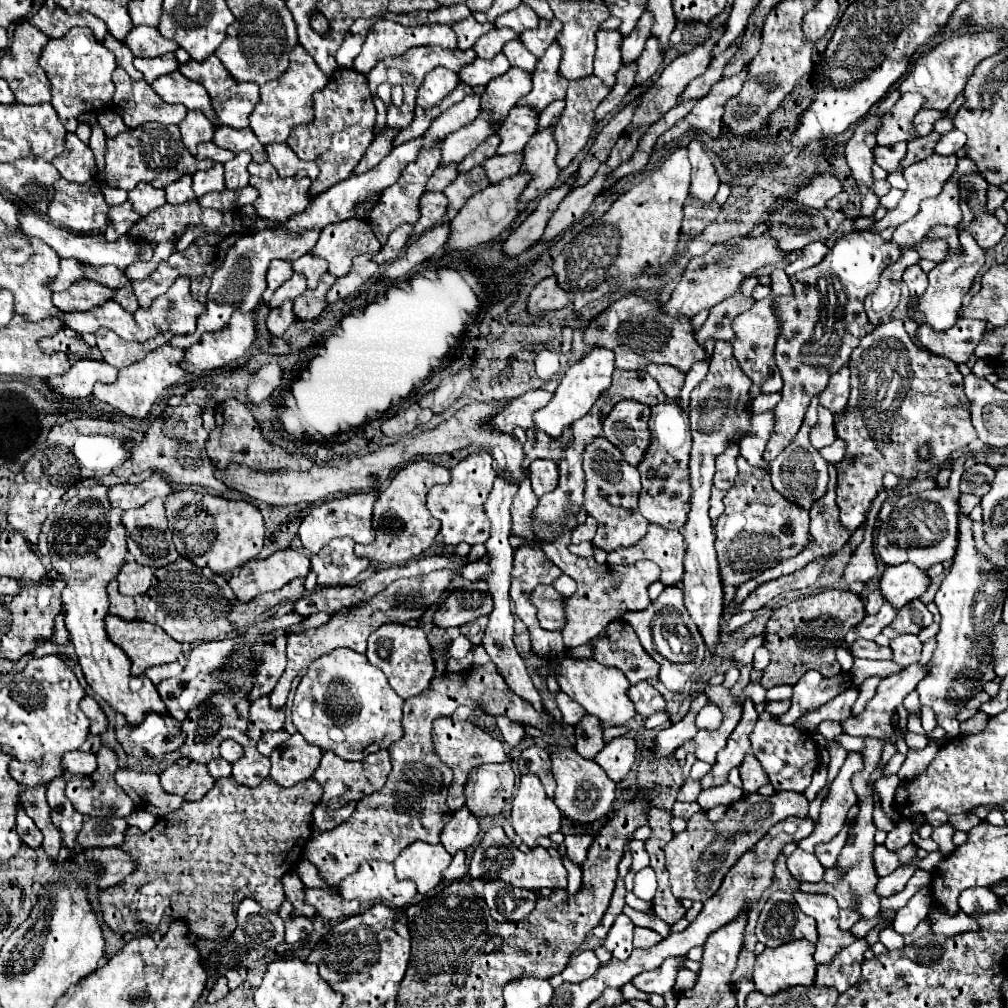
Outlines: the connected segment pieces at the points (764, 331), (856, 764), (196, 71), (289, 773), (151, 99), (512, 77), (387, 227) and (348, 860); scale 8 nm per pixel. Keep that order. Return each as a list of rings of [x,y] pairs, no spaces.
[[[776,269],[772,275],[772,293],[764,301],[756,301],[752,309],[744,311],[740,317],[734,319],[732,329],[736,333],[732,345],[734,345],[734,357],[740,365],[740,369],[752,379],[750,387],[750,399],[754,399],[760,393],[778,393],[782,389],[782,377],[778,375],[778,367],[774,367],[774,343],[778,337],[778,319],[774,317],[772,311],[772,301],[776,295],[788,295],[790,293],[790,281],[788,275],[782,269]]]
[[[850,751],[840,773],[836,775],[836,779],[830,785],[830,791],[828,791],[828,795],[822,803],[822,809],[820,809],[820,819],[818,819],[812,835],[802,839],[798,843],[798,847],[814,853],[816,845],[826,843],[838,835],[838,831],[844,827],[848,809],[858,799],[854,789],[852,789],[852,775],[862,771],[862,767],[864,767],[862,755],[858,751]]]
[[[206,57],[204,61],[194,61],[190,59],[188,63],[180,65],[178,71],[188,77],[190,81],[196,81],[200,85],[204,85],[204,89],[208,91],[210,99],[212,99],[212,107],[218,119],[218,125],[228,125],[234,129],[246,129],[248,127],[248,117],[254,111],[258,99],[260,99],[260,91],[256,83],[238,83],[232,79],[232,75],[228,73],[228,69],[214,57]]]
[[[294,733],[270,755],[270,777],[282,787],[292,787],[300,781],[310,779],[320,759],[322,749],[318,745],[308,743],[300,733]]]
[[[122,67],[114,71],[112,81],[116,85],[116,91],[112,97],[110,111],[118,113],[124,125],[130,129],[140,127],[148,121],[158,121],[162,125],[178,125],[188,113],[188,109],[182,105],[164,103],[144,79],[132,81]]]
[[[510,67],[506,75],[500,75],[486,85],[486,91],[480,97],[482,109],[484,111],[490,109],[494,111],[496,119],[504,119],[508,111],[518,103],[518,99],[530,93],[530,87],[532,87],[530,73],[518,67]]]
[[[436,139],[430,147],[424,147],[420,153],[418,153],[418,159],[408,163],[400,175],[400,179],[388,187],[384,193],[382,193],[382,199],[378,203],[378,207],[370,213],[368,221],[372,225],[372,231],[374,235],[378,237],[378,241],[384,245],[388,235],[402,223],[416,223],[418,217],[420,217],[420,211],[418,211],[418,203],[420,203],[420,197],[424,193],[424,187],[426,187],[426,181],[430,179],[430,175],[434,173],[434,169],[440,165],[440,141]]]
[[[478,663],[470,669],[466,669],[464,673],[452,673],[448,671],[446,675],[438,677],[438,679],[432,679],[430,687],[412,697],[412,699],[406,699],[404,703],[404,739],[400,739],[398,743],[394,743],[388,751],[390,751],[390,757],[392,757],[392,771],[386,779],[386,785],[382,789],[378,789],[376,793],[372,795],[366,795],[360,799],[360,803],[356,805],[356,811],[352,813],[352,817],[342,823],[340,827],[332,829],[332,831],[326,831],[326,833],[320,833],[320,835],[314,835],[308,843],[306,843],[306,849],[304,849],[304,857],[308,857],[314,865],[320,867],[320,873],[322,877],[328,881],[328,883],[340,883],[346,875],[354,873],[358,869],[358,865],[364,861],[364,859],[382,859],[382,861],[394,861],[400,851],[408,845],[412,845],[414,841],[424,841],[424,843],[440,843],[440,835],[446,827],[446,823],[450,821],[450,807],[446,805],[446,795],[448,795],[448,787],[452,783],[452,769],[448,765],[444,765],[436,751],[434,751],[434,745],[432,745],[432,723],[438,715],[452,715],[456,711],[458,705],[468,705],[472,709],[480,709],[482,713],[492,713],[492,715],[506,715],[508,719],[514,719],[516,723],[526,723],[526,725],[532,725],[532,727],[538,727],[538,729],[544,729],[548,731],[550,729],[550,723],[554,721],[546,711],[544,713],[538,713],[530,707],[530,703],[526,703],[524,699],[518,699],[518,695],[514,695],[510,689],[506,689],[506,683],[502,679],[502,675],[498,675],[494,663]]]

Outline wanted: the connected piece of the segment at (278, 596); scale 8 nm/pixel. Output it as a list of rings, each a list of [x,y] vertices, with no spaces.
[[[174,563],[154,571],[154,583],[144,593],[144,607],[140,611],[140,619],[158,625],[178,643],[192,645],[214,639],[232,639],[234,629],[239,629],[238,625],[248,629],[255,625],[255,620],[252,620],[254,616],[286,601],[294,602],[300,599],[305,592],[304,580],[305,577],[296,578],[278,591],[266,592],[249,603],[242,603],[236,599],[234,591],[222,575],[212,573],[210,569],[198,569],[192,563]]]

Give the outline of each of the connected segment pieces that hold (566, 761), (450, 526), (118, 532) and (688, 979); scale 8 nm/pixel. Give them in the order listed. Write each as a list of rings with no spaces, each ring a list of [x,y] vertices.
[[[566,747],[554,749],[550,757],[552,757],[552,775],[556,777],[558,783],[554,791],[554,803],[560,809],[562,817],[568,817],[578,823],[592,823],[604,817],[612,809],[612,803],[616,799],[614,795],[616,785],[610,779],[606,779],[602,767],[598,767],[590,759],[584,759],[574,749],[566,749]]]
[[[476,451],[452,469],[452,481],[448,485],[434,485],[428,491],[428,509],[442,523],[440,535],[444,545],[458,545],[460,541],[466,541],[470,545],[486,543],[486,539],[490,537],[490,521],[484,513],[484,501],[496,475],[498,473],[492,467],[490,451]]]
[[[106,485],[82,487],[54,517],[48,533],[48,545],[54,559],[52,565],[66,583],[62,591],[64,623],[70,633],[70,641],[76,647],[84,677],[94,693],[108,701],[116,713],[122,713],[128,723],[138,725],[150,711],[160,715],[168,713],[154,683],[146,675],[130,675],[130,657],[108,639],[104,629],[104,617],[110,605],[106,585],[118,575],[128,553],[122,513],[122,509],[114,509],[110,505]]]
[[[680,971],[680,975],[676,977],[674,991],[676,993],[678,991],[688,991],[690,987],[694,987],[694,983],[696,983],[696,973],[692,973],[692,971]]]

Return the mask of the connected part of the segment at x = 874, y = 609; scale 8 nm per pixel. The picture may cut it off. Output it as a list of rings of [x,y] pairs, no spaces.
[[[874,589],[870,595],[868,595],[868,603],[866,603],[866,613],[868,615],[874,615],[874,613],[878,613],[878,609],[882,607],[882,603],[884,603],[884,597],[882,597],[882,593],[880,593],[880,589]]]

